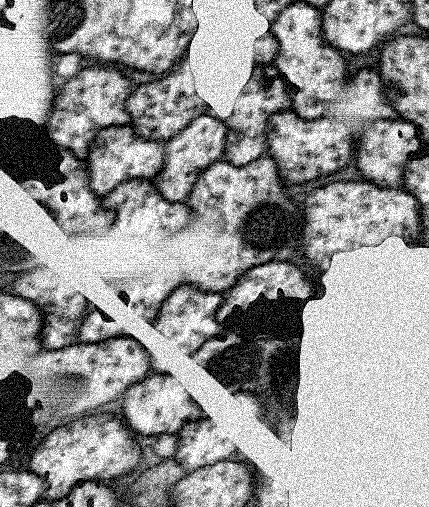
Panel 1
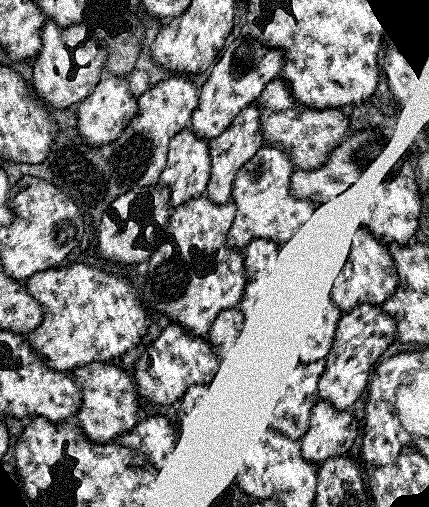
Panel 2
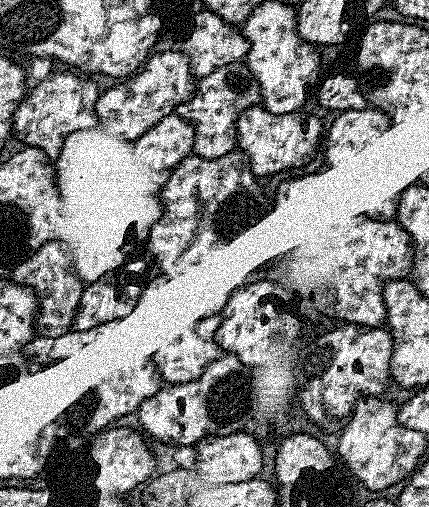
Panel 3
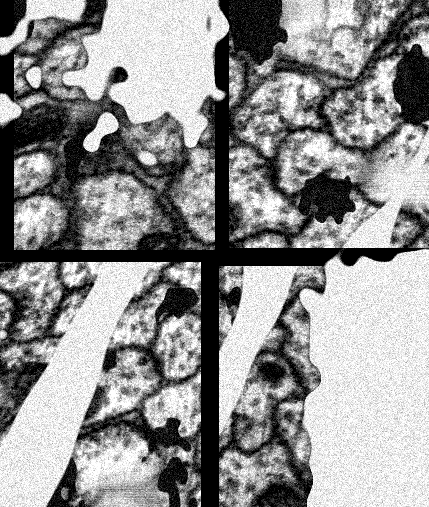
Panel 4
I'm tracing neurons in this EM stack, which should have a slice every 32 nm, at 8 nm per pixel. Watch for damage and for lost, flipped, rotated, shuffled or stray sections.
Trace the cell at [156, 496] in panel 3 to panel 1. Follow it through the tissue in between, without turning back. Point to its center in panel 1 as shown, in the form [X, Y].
[150, 497]

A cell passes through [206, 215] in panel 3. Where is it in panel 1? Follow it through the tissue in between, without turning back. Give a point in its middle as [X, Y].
[243, 220]

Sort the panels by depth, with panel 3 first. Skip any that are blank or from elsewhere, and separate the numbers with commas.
3, 4, 1, 2

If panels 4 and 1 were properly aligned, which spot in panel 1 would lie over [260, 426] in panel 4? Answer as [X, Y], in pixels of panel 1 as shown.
[249, 140]

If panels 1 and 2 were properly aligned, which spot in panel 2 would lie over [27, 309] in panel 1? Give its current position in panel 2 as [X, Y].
[318, 99]

